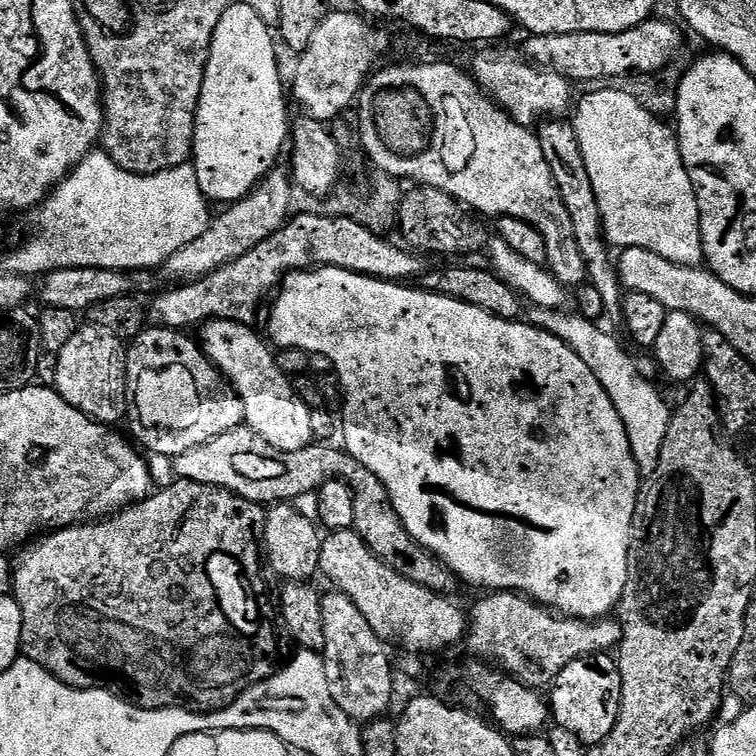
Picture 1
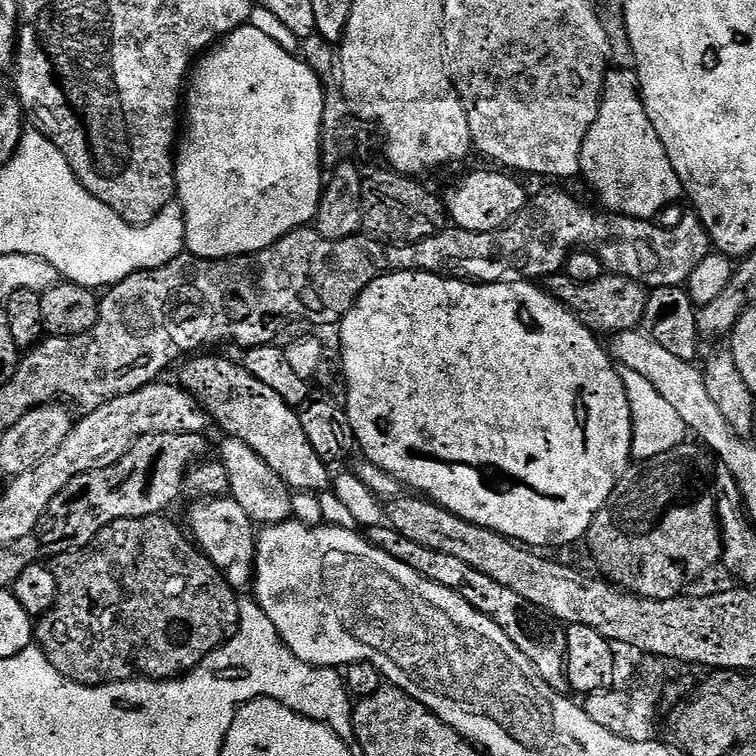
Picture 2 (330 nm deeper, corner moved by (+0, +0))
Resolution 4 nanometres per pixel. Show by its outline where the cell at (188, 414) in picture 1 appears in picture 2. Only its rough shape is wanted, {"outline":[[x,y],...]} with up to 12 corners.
{"outline":[[204,355],[178,380],[289,489],[320,492],[329,465],[299,411],[239,363]]}

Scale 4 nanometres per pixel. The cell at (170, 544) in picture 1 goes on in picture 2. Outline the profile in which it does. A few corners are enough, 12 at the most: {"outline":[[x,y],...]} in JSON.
{"outline":[[167,515],[53,555],[34,624],[75,684],[175,680],[237,593]]}

